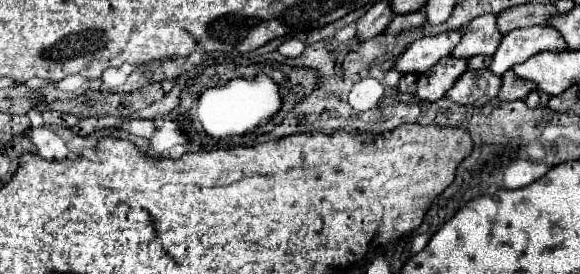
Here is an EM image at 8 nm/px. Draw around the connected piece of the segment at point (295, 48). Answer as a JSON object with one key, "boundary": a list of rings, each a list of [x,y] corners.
{"boundary":[[[290,37],[277,48],[277,52],[283,54],[283,56],[287,56],[287,58],[301,56],[303,50],[305,50],[305,42],[301,42],[301,40],[296,37]]]}

